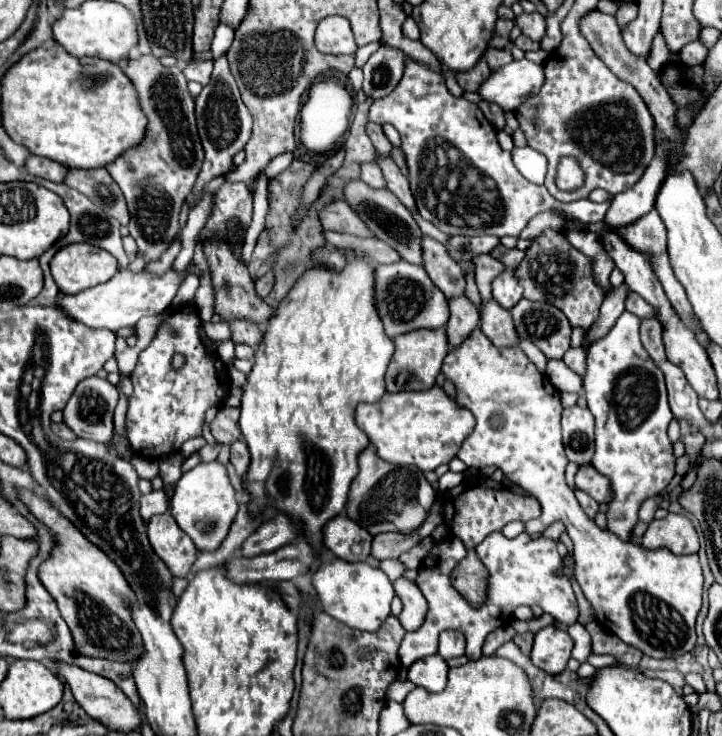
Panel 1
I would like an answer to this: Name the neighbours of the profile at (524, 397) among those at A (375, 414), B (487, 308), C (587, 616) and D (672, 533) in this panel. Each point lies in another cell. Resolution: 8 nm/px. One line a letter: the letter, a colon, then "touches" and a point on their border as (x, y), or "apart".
A: touches (473, 426)
B: touches (493, 343)
C: touches (585, 597)
D: touches (666, 548)

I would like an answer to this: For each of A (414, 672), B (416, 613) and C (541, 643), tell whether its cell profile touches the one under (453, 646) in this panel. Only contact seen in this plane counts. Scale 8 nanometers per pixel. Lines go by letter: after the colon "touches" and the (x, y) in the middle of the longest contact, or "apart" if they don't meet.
A: touches (441, 656)
B: apart
C: apart

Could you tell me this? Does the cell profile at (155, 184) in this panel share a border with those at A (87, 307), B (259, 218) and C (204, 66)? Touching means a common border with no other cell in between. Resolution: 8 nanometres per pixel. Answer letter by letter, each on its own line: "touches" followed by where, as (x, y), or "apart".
A: touches (134, 272)
B: apart
C: touches (183, 72)

